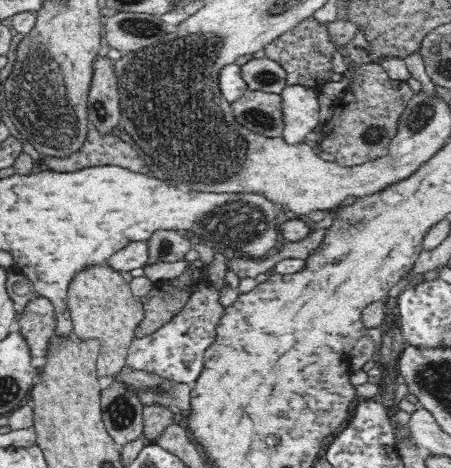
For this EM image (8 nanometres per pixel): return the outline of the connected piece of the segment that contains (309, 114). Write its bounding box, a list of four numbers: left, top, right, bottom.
[281,85,318,146]

